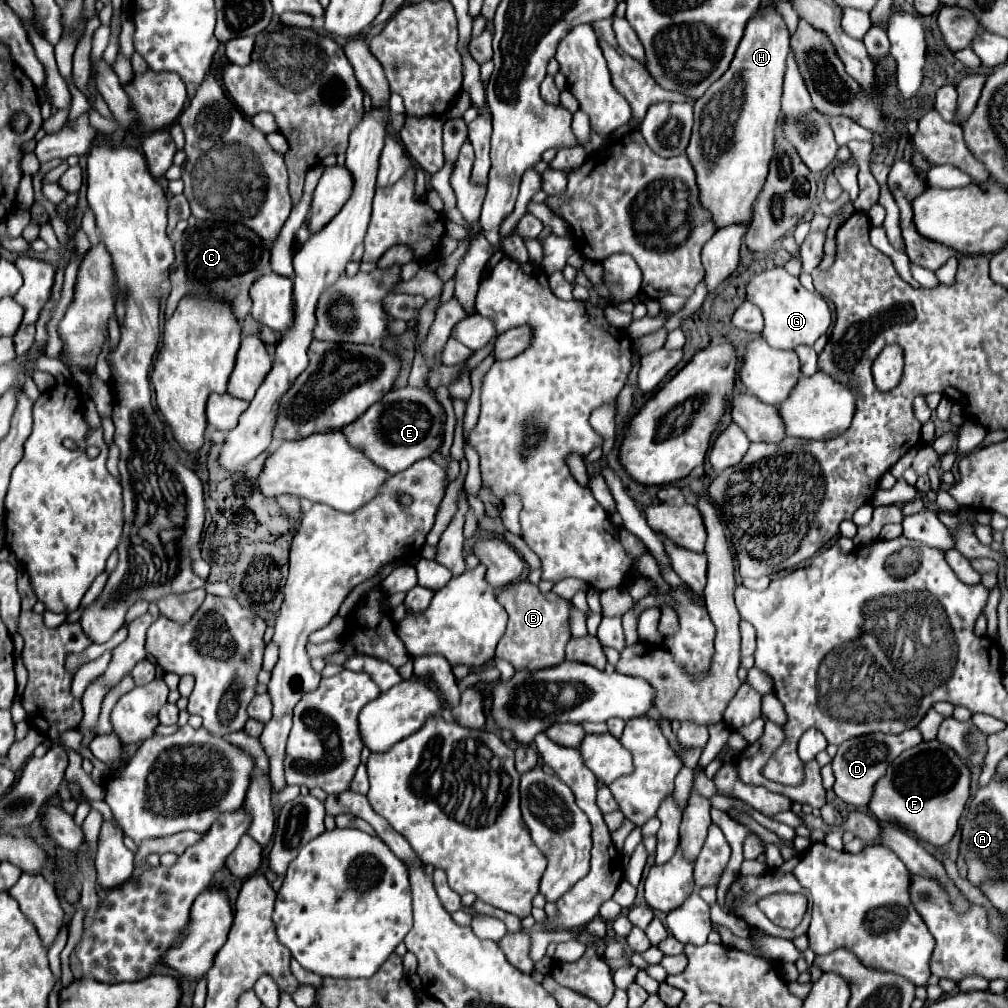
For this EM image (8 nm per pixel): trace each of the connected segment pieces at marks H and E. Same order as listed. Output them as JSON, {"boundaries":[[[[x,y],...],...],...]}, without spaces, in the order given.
{"boundaries":[[[[768,1],[760,15],[752,15],[744,29],[744,37],[730,63],[730,69],[694,103],[694,129],[686,155],[696,171],[702,203],[716,217],[716,227],[728,223],[746,223],[752,219],[752,203],[756,201],[762,183],[768,173],[768,163],[774,151],[774,127],[780,115],[782,77],[786,71],[790,33],[784,17],[778,13],[772,1]]],[[[414,387],[392,389],[352,425],[346,425],[342,433],[354,449],[362,451],[374,465],[384,469],[388,475],[394,475],[408,469],[418,459],[430,457],[432,451],[440,445],[440,409],[442,405],[430,393]]]]}

